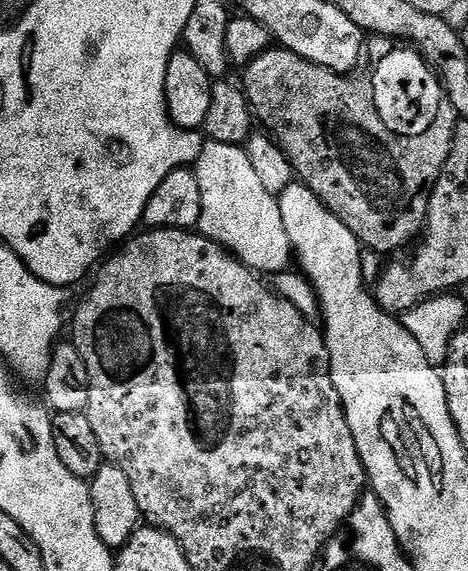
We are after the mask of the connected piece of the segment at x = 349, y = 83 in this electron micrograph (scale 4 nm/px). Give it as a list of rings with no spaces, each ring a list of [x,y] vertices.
[[[272,49],[265,52],[261,57],[252,61],[242,72],[241,86],[244,93],[247,94],[254,118],[258,122],[260,119],[268,127],[266,130],[291,163],[298,182],[310,189],[323,202],[324,207],[328,207],[358,237],[364,248],[372,247],[375,251],[395,251],[398,247],[405,246],[414,235],[416,238],[422,232],[427,221],[427,206],[431,200],[431,191],[435,188],[435,182],[441,177],[443,166],[451,152],[451,135],[443,131],[430,131],[441,107],[445,105],[442,82],[438,74],[432,70],[427,60],[418,51],[406,50],[389,52],[368,75],[359,75],[360,73],[339,75],[336,71],[330,71],[321,65],[310,63],[307,59],[297,57],[297,53],[282,49]]]

